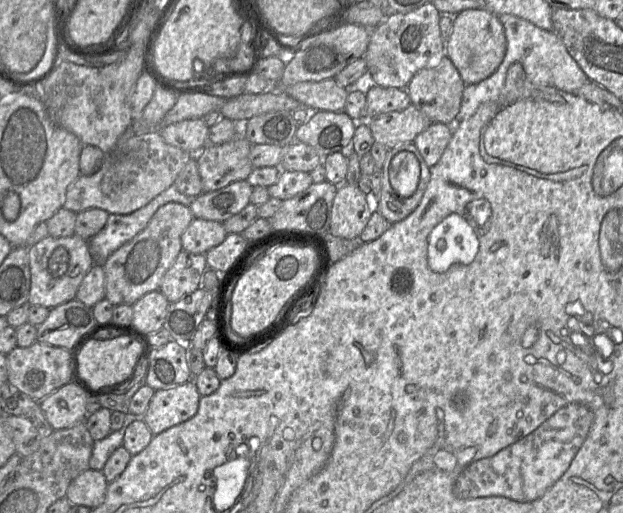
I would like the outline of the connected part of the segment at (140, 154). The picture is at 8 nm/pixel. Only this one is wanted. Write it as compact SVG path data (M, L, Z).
M159 131L135 135L125 143L117 141L97 172L80 175L68 188L63 208L74 213L100 208L109 214L130 214L171 187L193 157L193 153L166 143Z

